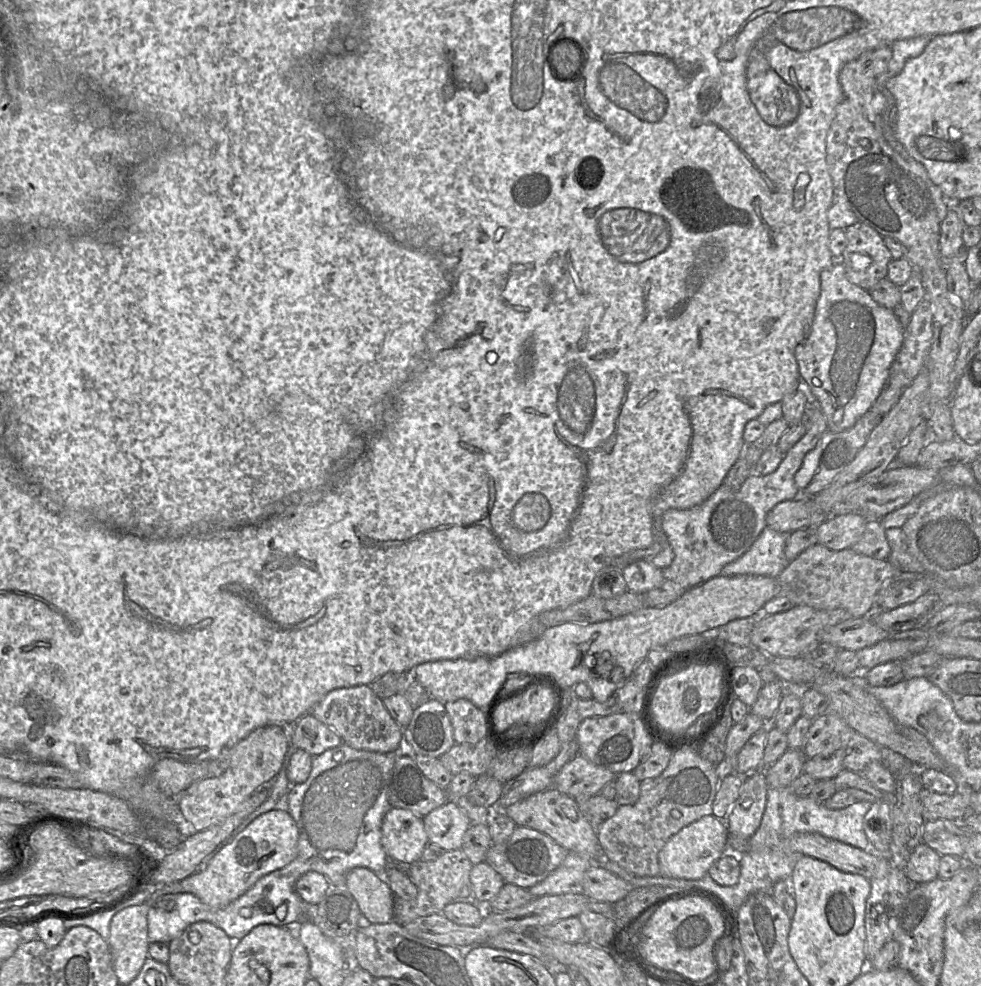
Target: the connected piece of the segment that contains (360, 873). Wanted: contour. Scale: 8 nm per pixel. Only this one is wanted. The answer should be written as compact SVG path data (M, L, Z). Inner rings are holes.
M356 867L346 874L345 888L356 900L364 922L386 924L394 919L394 895L385 880L371 870Z

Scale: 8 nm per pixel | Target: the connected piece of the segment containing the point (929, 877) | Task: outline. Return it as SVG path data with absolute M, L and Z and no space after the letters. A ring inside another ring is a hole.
M924 842L912 852L905 868L912 884L930 882L938 877L941 855Z

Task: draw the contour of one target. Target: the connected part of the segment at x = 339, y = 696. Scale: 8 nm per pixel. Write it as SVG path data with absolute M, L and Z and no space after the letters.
M369 685L334 689L313 707L311 714L333 729L341 737L342 743L344 742L354 749L388 753L401 751L401 748L404 747L403 728L390 716L383 701L373 693Z

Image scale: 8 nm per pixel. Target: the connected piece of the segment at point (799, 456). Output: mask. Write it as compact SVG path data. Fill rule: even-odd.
M810 402L802 415L801 421L807 430L800 440L784 455L777 469L767 475L760 476L751 473L737 491L721 486L702 504L691 509L669 509L662 517L662 529L674 551L672 563L661 569L663 577L671 580L684 589L697 586L720 574L723 567L743 555L766 528L767 514L779 503L793 500L800 496L800 489L795 482L796 473L802 467L805 456L813 451L823 434L827 431L827 424L821 409Z

